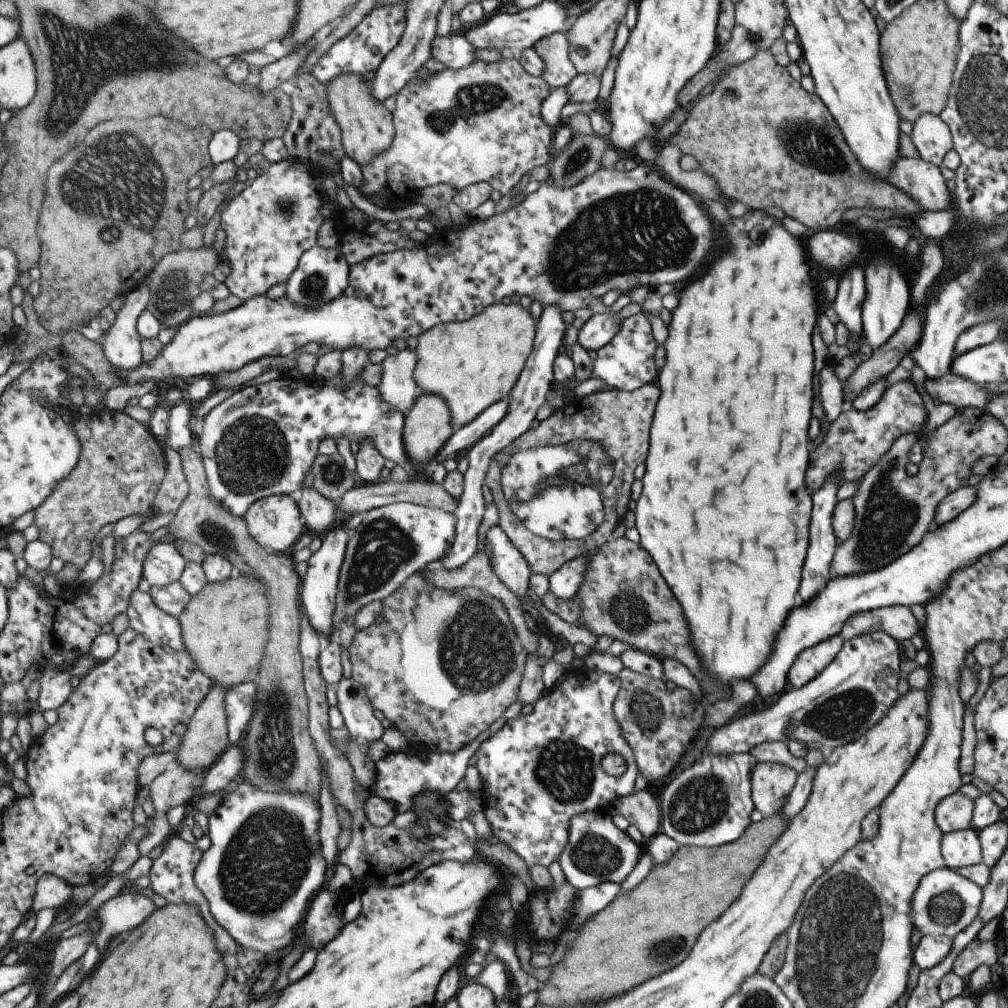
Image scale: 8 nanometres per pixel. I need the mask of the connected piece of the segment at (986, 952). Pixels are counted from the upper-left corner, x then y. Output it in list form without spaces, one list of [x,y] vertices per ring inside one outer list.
[[[973,939],[957,953],[952,962],[952,971],[961,978],[967,978],[979,965],[989,967],[995,964],[997,955],[994,943],[994,941]]]

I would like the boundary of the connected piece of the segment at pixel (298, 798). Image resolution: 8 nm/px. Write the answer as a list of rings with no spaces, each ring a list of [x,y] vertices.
[[[242,777],[238,787],[207,817],[212,847],[203,853],[194,877],[212,916],[242,947],[268,956],[287,951],[297,942],[310,904],[327,878],[327,860],[319,836],[321,804],[310,794],[264,791]]]

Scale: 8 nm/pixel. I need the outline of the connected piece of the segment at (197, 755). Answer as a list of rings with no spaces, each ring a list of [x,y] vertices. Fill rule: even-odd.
[[[214,685],[210,690],[210,694],[202,702],[201,707],[198,708],[189,723],[182,745],[175,751],[179,765],[185,765],[188,769],[196,771],[208,771],[229,747],[228,736],[230,728],[227,708],[225,708],[225,694],[227,694],[225,687]]]

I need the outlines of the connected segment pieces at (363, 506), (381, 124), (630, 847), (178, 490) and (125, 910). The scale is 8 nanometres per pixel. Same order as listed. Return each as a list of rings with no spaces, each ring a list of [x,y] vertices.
[[[409,479],[407,482],[378,480],[375,483],[360,483],[353,487],[339,499],[338,511],[341,514],[349,514],[350,516],[357,514],[357,512],[366,513],[367,511],[378,509],[391,503],[413,503],[452,514],[458,505],[458,500],[453,498],[447,491],[444,491],[442,484],[433,481],[427,482],[427,480],[418,479]]]
[[[343,74],[325,84],[332,113],[339,123],[344,154],[359,166],[383,154],[391,147],[394,138],[393,112],[372,96],[368,82],[361,75]]]
[[[611,810],[582,812],[568,822],[567,842],[557,858],[566,882],[574,889],[583,890],[600,882],[621,883],[633,870],[643,850],[625,832],[611,823]]]
[[[167,448],[166,455],[168,471],[154,504],[153,513],[155,515],[167,514],[167,512],[177,513],[190,495],[190,481],[186,476],[184,462],[180,454]]]
[[[128,893],[118,894],[105,904],[101,905],[97,916],[102,923],[102,930],[99,932],[98,945],[105,952],[109,942],[116,934],[135,930],[143,924],[153,912],[157,910],[156,904],[151,898],[140,894]]]

